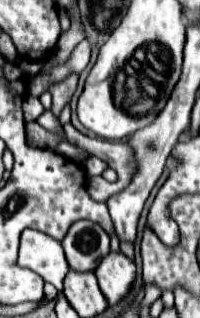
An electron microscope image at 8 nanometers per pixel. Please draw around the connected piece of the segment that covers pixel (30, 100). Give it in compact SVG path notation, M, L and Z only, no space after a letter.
M26 96L22 110L24 110L24 120L30 122L30 120L36 120L44 112L44 106L36 96Z

